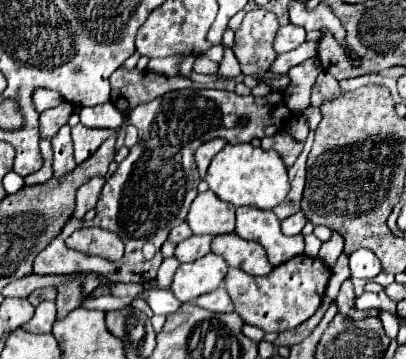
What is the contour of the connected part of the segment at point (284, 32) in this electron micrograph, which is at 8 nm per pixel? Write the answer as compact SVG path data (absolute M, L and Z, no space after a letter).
M289 23L289 25L285 25L285 27L279 27L277 37L275 37L275 51L277 51L277 53L293 51L293 49L297 49L303 41L305 41L305 29Z

